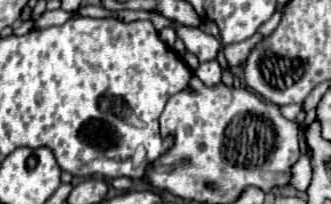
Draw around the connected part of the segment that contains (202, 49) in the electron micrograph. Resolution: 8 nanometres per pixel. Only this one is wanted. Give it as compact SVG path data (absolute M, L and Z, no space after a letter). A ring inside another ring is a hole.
M174 24L174 30L184 40L186 48L198 56L200 62L216 60L218 52L222 50L220 40L210 36L210 34L206 34L206 32L202 32L200 28L186 28L182 24Z

